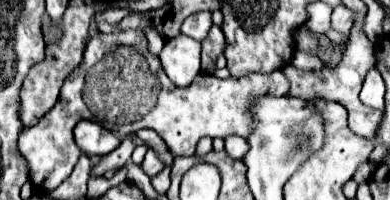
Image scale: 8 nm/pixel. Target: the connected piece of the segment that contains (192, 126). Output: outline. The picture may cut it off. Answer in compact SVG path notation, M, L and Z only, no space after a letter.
M275 70L273 74L249 74L245 78L227 80L221 80L213 74L199 74L187 88L177 88L165 76L165 72L157 74L157 78L161 82L157 106L153 106L153 110L149 110L149 114L145 114L141 122L133 122L133 126L113 126L113 130L121 130L121 136L127 136L131 132L137 132L139 128L151 128L165 140L173 156L193 156L195 146L203 136L227 138L231 134L237 134L247 138L253 132L253 118L249 116L253 100L263 94L285 96L289 90L289 80L281 70Z

